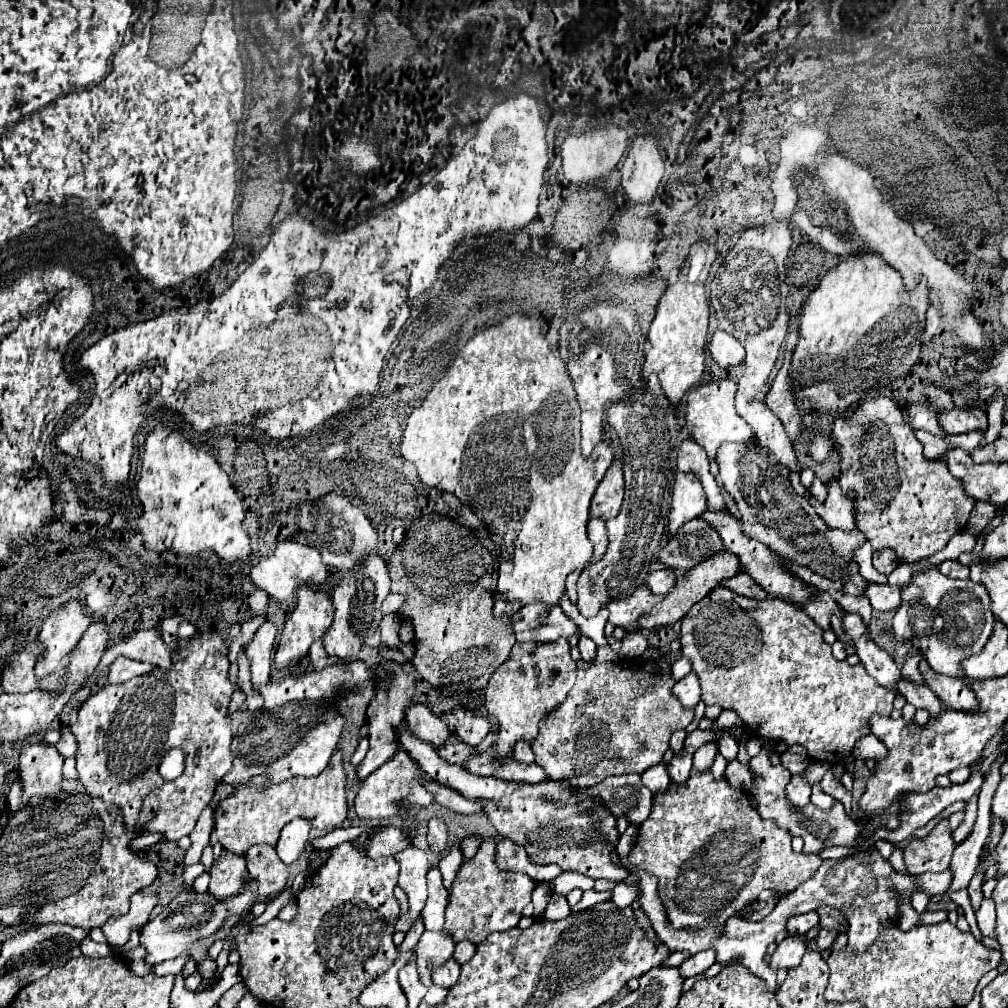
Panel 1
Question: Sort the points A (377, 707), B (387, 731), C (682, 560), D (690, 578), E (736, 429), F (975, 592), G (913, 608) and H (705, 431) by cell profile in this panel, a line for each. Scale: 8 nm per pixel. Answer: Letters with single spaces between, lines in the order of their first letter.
A B
C
D
E H
F G

